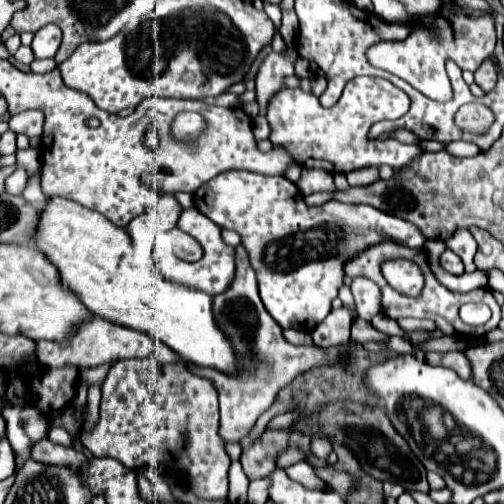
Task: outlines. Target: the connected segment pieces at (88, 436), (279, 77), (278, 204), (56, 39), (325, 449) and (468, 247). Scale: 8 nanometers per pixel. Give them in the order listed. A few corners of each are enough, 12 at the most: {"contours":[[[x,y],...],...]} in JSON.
{"contours":[[[125,359],[101,387],[95,457],[225,499],[217,391]],[[297,51],[271,53],[257,73],[259,115],[294,75]],[[225,171],[195,207],[233,229],[283,329],[311,333],[343,263],[413,223],[371,205],[307,207],[281,175]],[[47,25],[35,33],[35,59],[55,57],[61,29]],[[325,439],[311,441],[311,453],[319,459],[331,453],[331,443]],[[467,229],[443,239],[465,263],[465,271],[475,271],[473,255],[477,243]]]}

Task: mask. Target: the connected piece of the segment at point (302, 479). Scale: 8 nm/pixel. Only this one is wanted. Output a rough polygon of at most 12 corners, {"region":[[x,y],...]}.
{"region":[[305,461],[289,465],[289,479],[307,489],[325,489],[315,469]]}

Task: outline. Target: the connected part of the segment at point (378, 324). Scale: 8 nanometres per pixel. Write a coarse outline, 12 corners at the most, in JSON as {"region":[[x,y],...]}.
{"region":[[375,315],[371,323],[381,333],[409,340],[408,333],[385,315]]}

